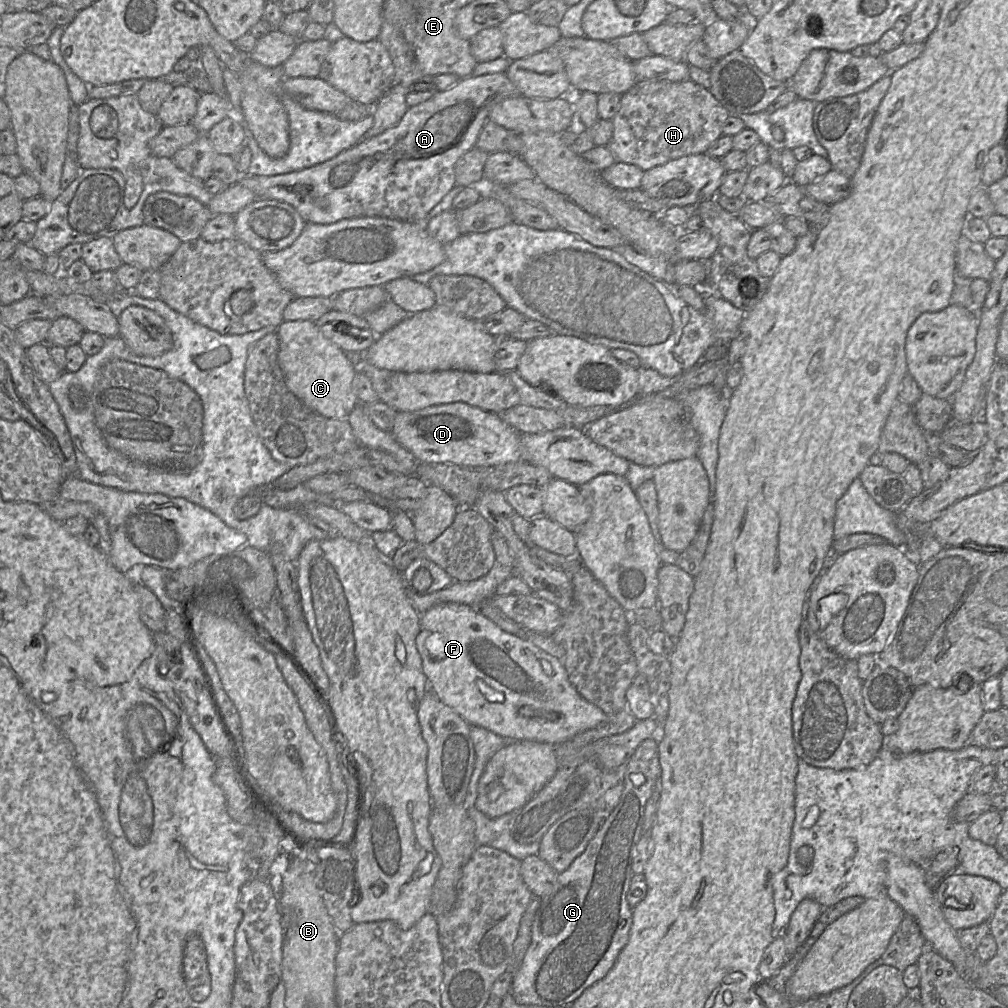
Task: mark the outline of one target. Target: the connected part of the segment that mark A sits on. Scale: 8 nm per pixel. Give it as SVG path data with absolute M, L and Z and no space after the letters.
M505 72L461 78L451 88L408 107L396 126L372 138L361 139L330 160L276 176L245 174L238 183L251 190L257 198L274 199L293 206L307 223L331 224L355 217L380 217L424 225L430 210L456 186L455 164L476 145L492 106L515 95L519 95L518 91Z

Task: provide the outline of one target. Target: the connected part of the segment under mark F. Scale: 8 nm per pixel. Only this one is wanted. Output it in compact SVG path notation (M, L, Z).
M458 603L438 604L420 616L420 630L415 643L422 661L422 672L428 680L431 690L435 692L442 703L458 713L469 725L480 726L510 741L530 740L558 745L582 731L596 727L605 720L603 711L586 701L570 683L562 661L536 647L524 637L518 637L503 631L493 621L484 616L476 606Z

